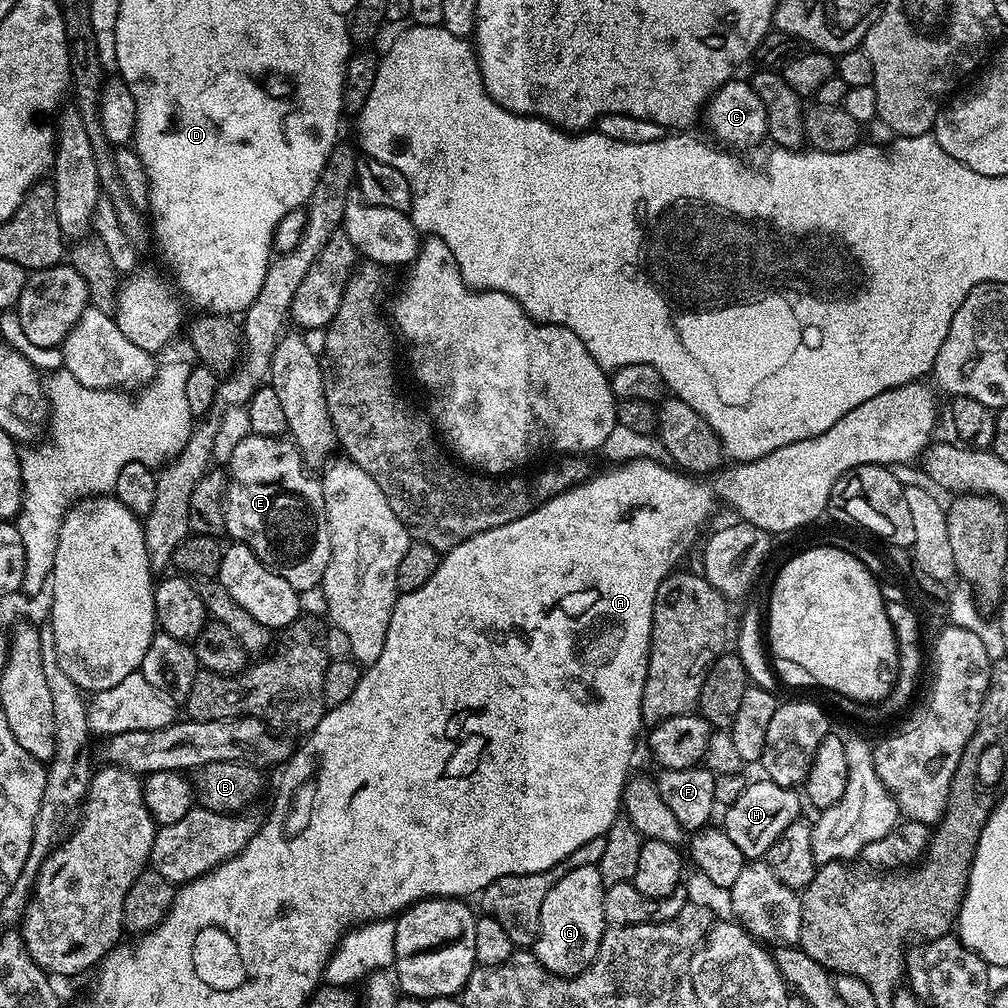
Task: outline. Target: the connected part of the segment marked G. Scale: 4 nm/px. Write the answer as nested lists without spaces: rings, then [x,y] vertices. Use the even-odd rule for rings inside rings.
[[[587,864],[578,866],[562,878],[558,878],[558,882],[554,882],[554,886],[546,894],[546,898],[542,898],[540,932],[536,936],[534,954],[548,972],[553,972],[555,976],[577,976],[579,972],[584,972],[592,965],[600,949],[606,927],[602,910],[605,887],[599,867],[595,864]]]

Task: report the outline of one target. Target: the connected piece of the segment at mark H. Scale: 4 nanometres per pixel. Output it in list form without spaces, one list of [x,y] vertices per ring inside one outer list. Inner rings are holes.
[[[767,778],[759,779],[748,783],[746,790],[742,790],[742,794],[738,794],[738,798],[734,798],[734,802],[723,809],[724,833],[734,841],[738,850],[742,850],[746,858],[767,857],[770,846],[778,842],[782,830],[786,830],[786,826],[790,826],[802,816],[802,796],[795,787],[787,788]]]

